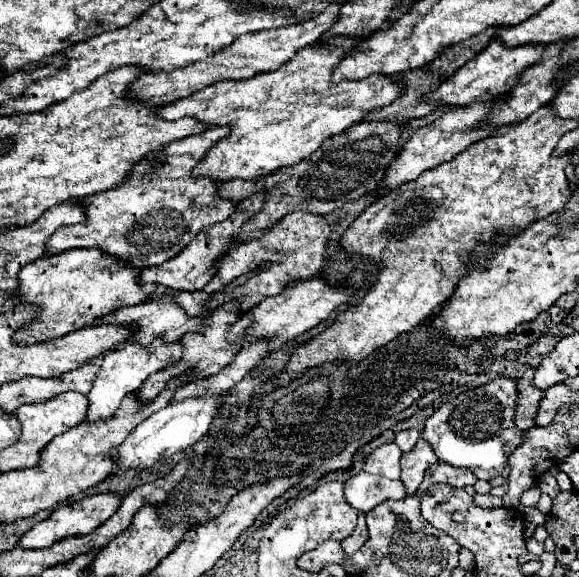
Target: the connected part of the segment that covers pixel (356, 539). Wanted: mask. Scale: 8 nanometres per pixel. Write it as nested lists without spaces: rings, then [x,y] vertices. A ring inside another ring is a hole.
[[[359,513],[359,521],[357,521],[355,531],[347,539],[341,541],[341,547],[343,547],[345,555],[351,557],[355,551],[359,551],[365,545],[367,539],[369,539],[369,531],[367,531],[367,525],[365,525],[365,513]]]

